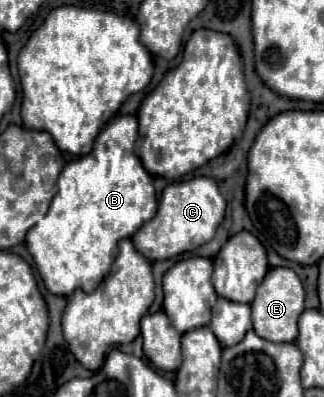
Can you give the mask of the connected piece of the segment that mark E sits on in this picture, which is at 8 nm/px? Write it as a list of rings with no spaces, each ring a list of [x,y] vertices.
[[[274,267],[268,271],[264,281],[258,287],[258,293],[254,301],[250,303],[252,307],[252,323],[256,335],[262,339],[268,339],[272,343],[282,343],[282,341],[294,341],[298,335],[298,317],[304,311],[304,287],[300,277],[288,269],[288,267]]]

